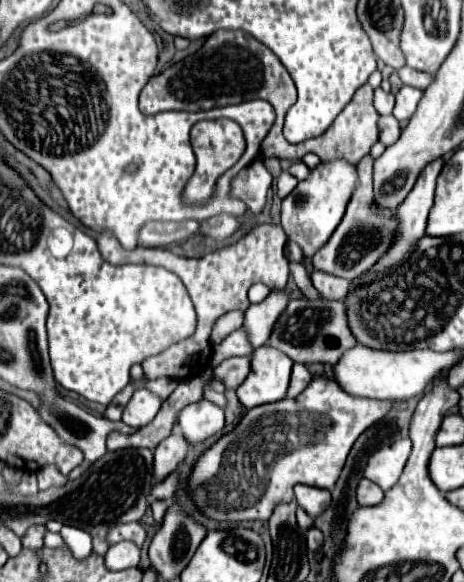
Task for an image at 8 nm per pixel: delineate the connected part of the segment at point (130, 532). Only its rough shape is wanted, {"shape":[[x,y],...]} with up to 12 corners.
{"shape":[[139,522],[117,526],[109,544],[129,540],[141,548],[145,528]]}

